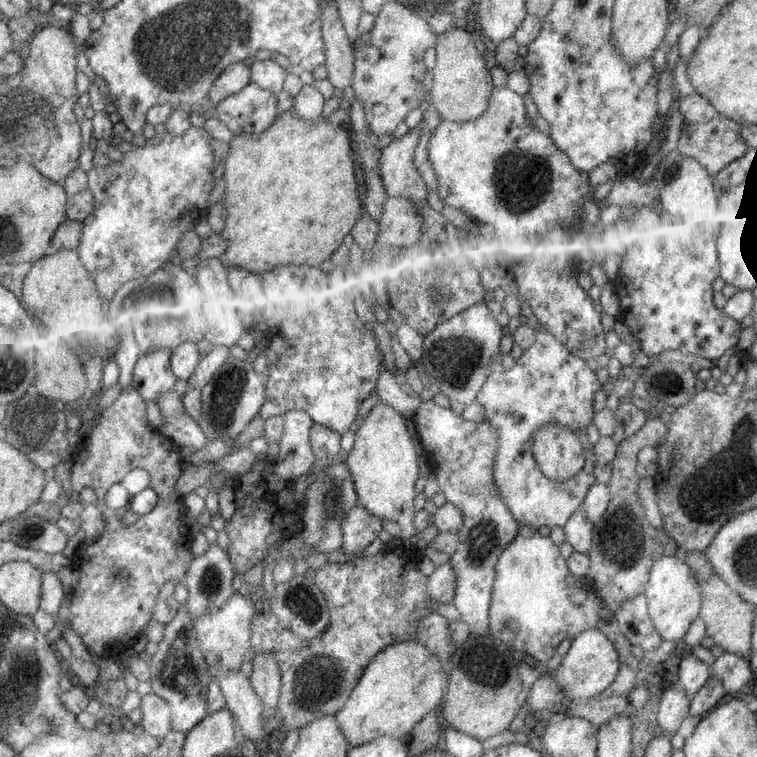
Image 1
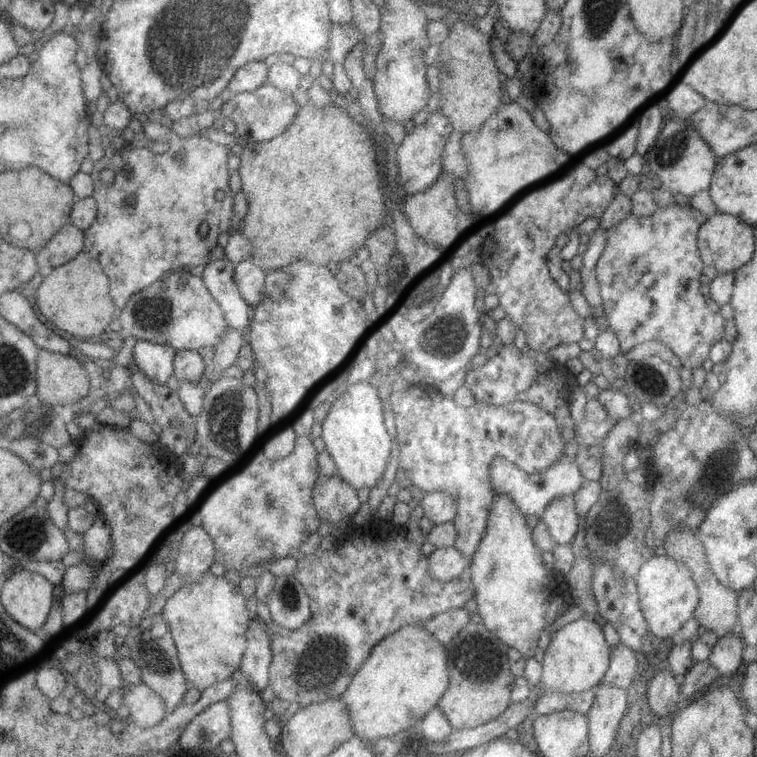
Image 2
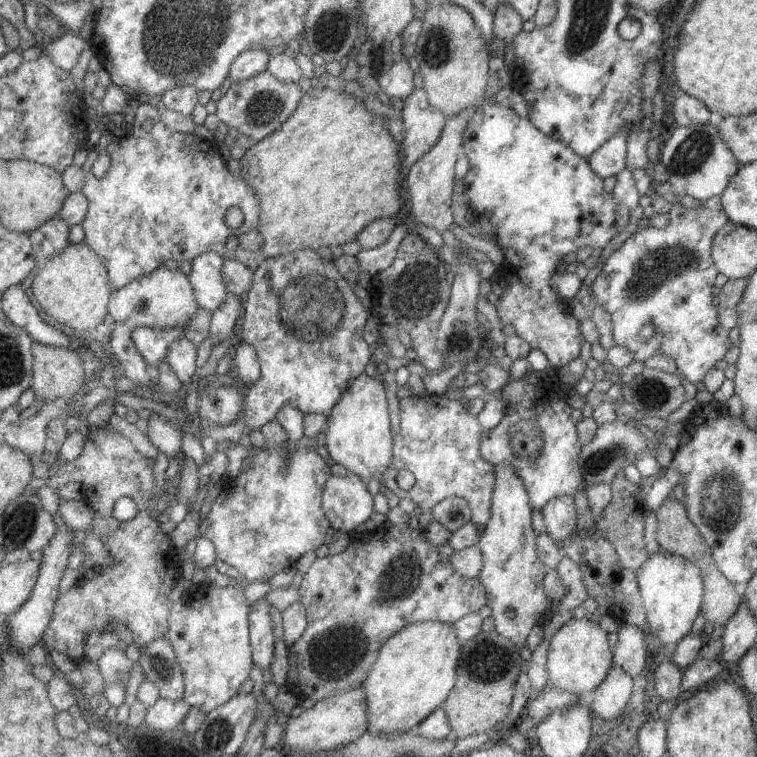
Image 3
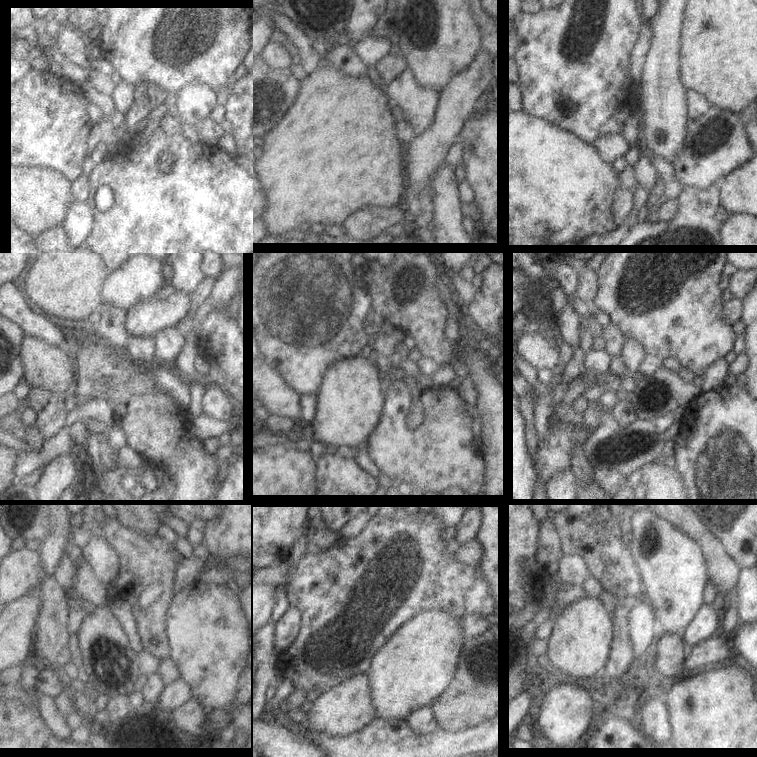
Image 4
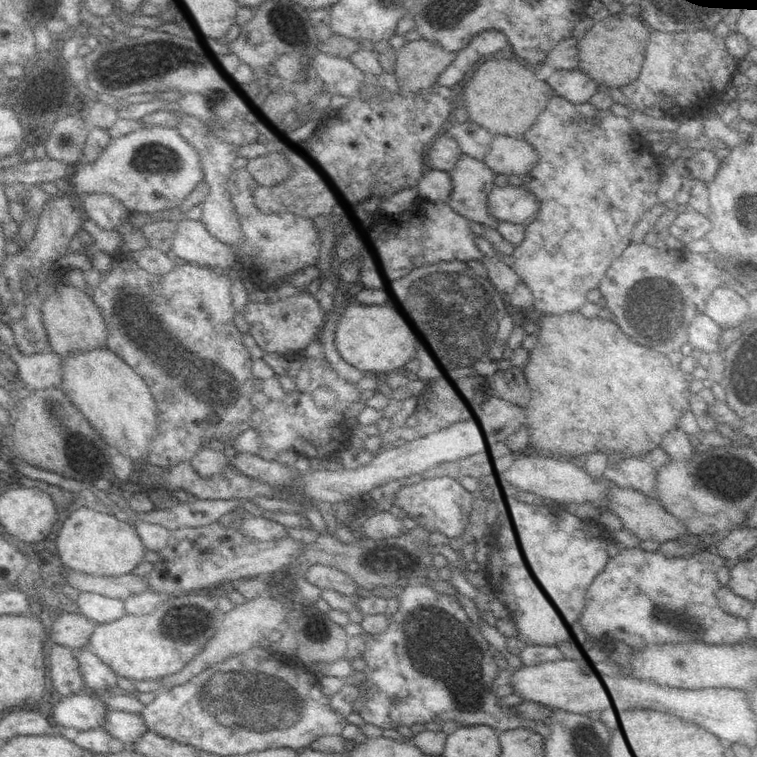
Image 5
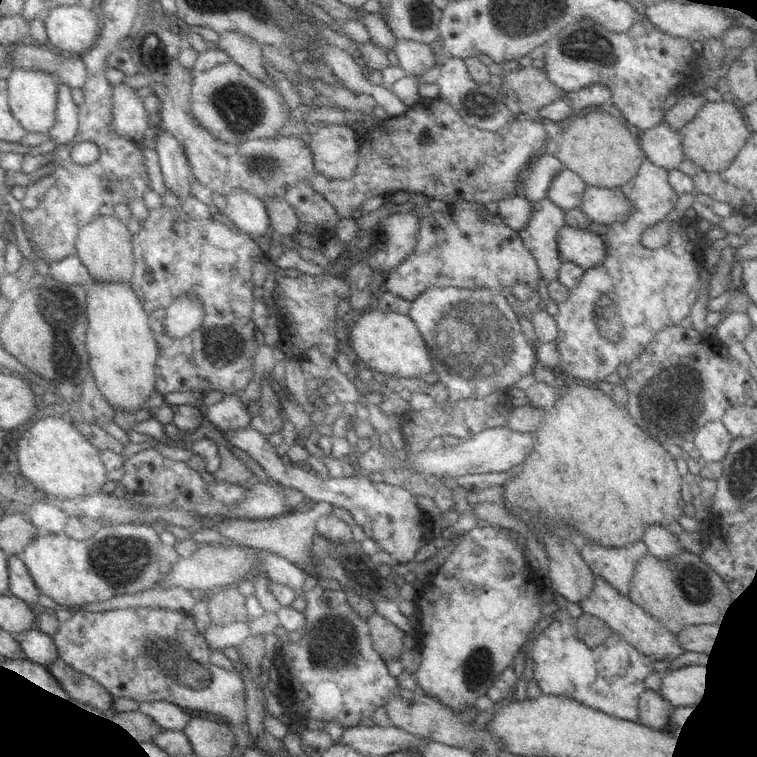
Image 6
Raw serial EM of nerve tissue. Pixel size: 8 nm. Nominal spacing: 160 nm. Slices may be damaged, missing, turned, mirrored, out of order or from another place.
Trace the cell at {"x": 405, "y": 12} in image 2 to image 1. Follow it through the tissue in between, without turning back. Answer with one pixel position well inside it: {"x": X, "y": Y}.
{"x": 389, "y": 67}

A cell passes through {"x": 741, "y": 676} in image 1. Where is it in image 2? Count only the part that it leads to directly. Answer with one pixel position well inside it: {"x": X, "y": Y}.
{"x": 726, "y": 654}

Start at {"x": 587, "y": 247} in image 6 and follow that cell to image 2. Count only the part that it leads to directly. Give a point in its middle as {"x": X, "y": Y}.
{"x": 220, "y": 276}

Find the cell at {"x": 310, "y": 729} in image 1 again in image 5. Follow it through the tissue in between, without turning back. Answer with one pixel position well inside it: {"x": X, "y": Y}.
{"x": 71, "y": 322}

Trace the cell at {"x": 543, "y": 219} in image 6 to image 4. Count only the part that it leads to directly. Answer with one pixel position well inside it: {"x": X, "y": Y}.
{"x": 170, "y": 307}

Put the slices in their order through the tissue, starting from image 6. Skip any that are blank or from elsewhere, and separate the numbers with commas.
6, 5, 4, 3, 2, 1

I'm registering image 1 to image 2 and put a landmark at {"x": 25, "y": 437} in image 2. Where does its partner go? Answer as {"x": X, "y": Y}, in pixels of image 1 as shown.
{"x": 27, "y": 431}

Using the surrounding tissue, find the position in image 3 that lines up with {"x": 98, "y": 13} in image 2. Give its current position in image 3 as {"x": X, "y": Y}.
{"x": 94, "y": 9}

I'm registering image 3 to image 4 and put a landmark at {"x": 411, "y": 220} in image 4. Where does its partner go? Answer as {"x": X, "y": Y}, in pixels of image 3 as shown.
{"x": 419, "y": 230}

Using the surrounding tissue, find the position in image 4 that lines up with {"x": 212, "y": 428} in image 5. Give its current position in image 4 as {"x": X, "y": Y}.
{"x": 446, "y": 543}

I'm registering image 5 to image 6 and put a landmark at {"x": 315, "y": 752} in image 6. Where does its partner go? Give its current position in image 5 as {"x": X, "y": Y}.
{"x": 441, "y": 749}

